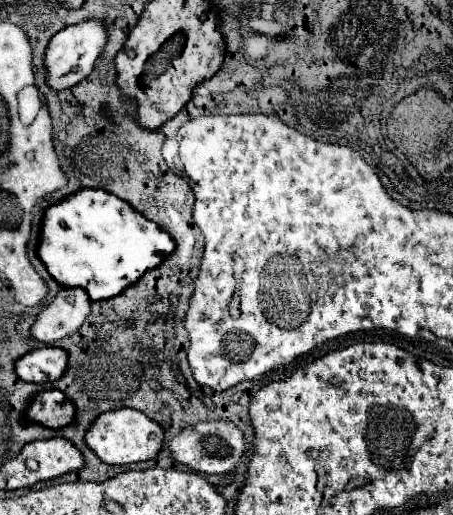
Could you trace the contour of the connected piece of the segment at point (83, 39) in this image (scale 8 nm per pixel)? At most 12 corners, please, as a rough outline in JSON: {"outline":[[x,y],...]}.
{"outline":[[88,19],[58,31],[44,59],[48,85],[86,79],[108,41],[108,23]]}

